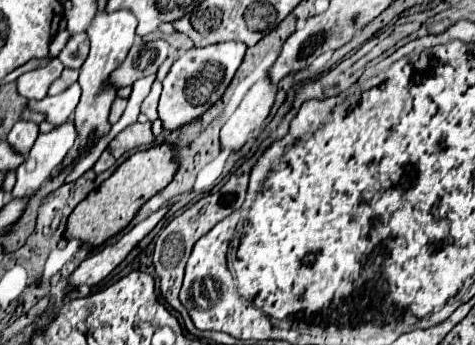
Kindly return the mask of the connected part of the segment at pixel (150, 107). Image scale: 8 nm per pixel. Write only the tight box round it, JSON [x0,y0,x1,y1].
[142,81,162,121]

